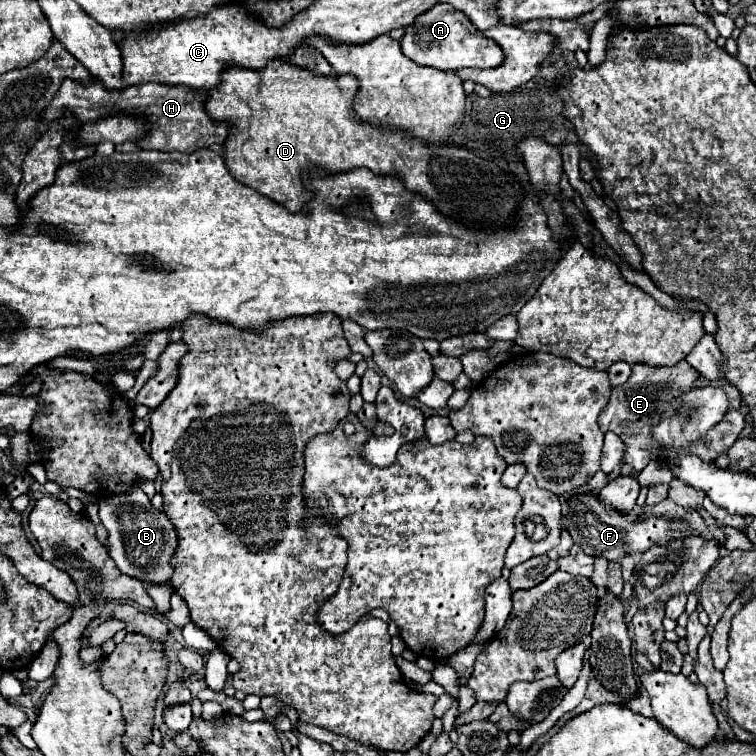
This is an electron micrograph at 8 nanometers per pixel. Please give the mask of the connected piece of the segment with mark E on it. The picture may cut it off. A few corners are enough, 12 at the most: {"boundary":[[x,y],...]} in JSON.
{"boundary":[[687,361],[635,365],[599,415],[635,471],[665,459],[653,441],[667,401],[707,385]]}

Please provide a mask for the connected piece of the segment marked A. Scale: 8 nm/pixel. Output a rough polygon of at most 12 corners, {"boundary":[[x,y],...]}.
{"boundary":[[447,3],[419,15],[403,53],[439,71],[499,67],[503,49]]}

